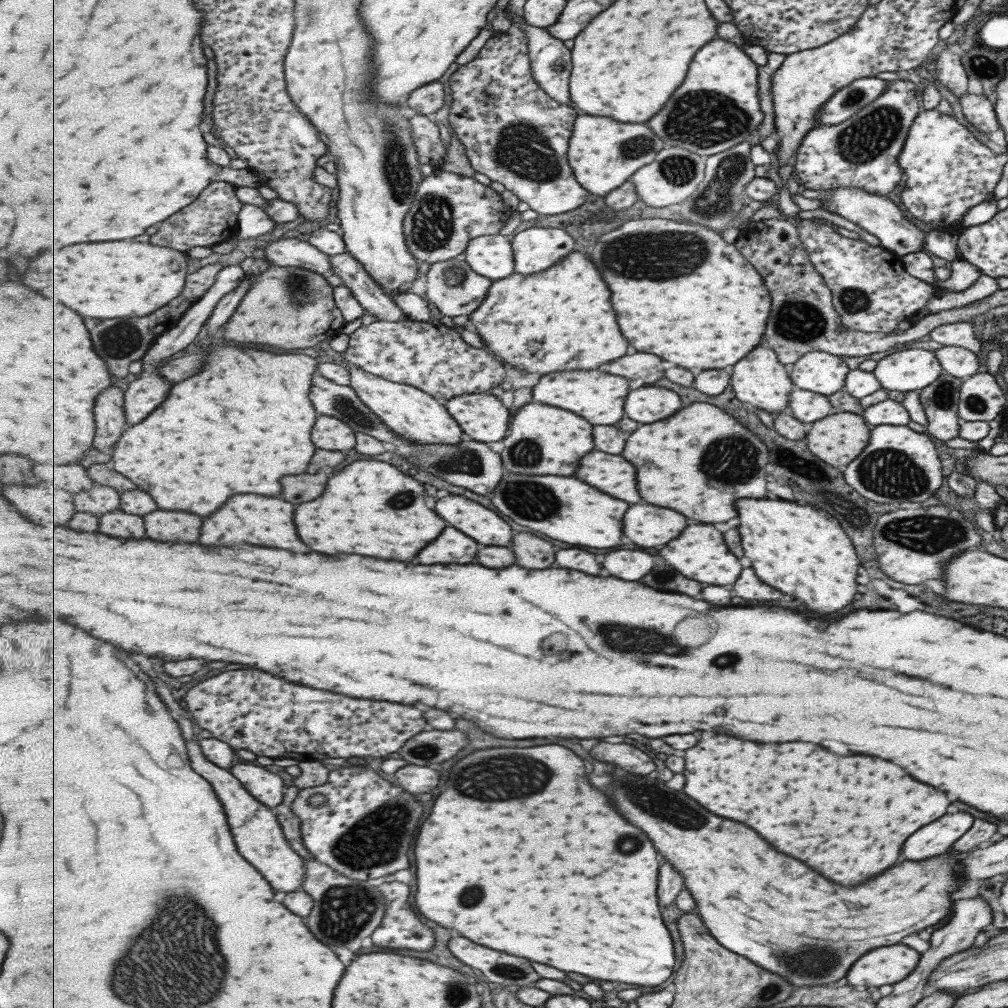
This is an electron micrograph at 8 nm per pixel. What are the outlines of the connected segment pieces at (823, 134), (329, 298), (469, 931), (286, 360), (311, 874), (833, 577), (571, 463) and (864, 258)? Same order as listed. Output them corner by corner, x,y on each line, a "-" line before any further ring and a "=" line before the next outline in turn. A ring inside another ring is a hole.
893,80
888,82
879,99
857,109
839,125
813,128
796,155
795,172
801,183
819,191
851,186
874,196
887,197
897,184
903,183
903,171
899,170
897,160
908,129
921,111
915,89
907,80
=
271,264
265,271
253,275
253,285
243,298
235,316
225,326
225,340
243,344
265,344
277,348
315,348
320,342
330,340
342,330
347,322
334,297
334,287
327,282
325,274
303,267
281,267
=
549,744
539,748
491,748
491,750
479,750
461,762
457,762
445,782
447,790
441,792
437,798
437,804
423,824
415,848
417,858
417,908
427,918
461,932
461,936
467,936
475,940
477,944
511,952
513,956
523,956
533,962
551,964
563,972
575,972
597,980
609,980
609,982
623,982
623,984
635,984
635,986
661,986
671,978
675,972
675,948
673,948
673,936
669,928
663,922
659,900
657,900
657,888
659,888
659,860
657,850
653,842
647,838
647,834
641,828
635,828
629,824
613,806
613,802
603,792
593,792
591,786
579,782
577,776
585,774
583,758
579,758
573,750
-
623,844
631,844
627,850
623,850
=
213,346
209,350
211,350
211,356
209,356
209,364
205,366
205,370
199,376
179,382
173,388
171,396
165,404
161,404
147,420
143,420
143,424
137,424
131,430
127,430
123,434
123,438
119,440
119,444
115,444
110,462
111,467
117,472
131,478
145,492
149,492
163,510
191,510
205,518
215,514
233,494
251,492
251,494
263,494
263,496
277,496
283,492
283,484
279,482
283,476
307,472
307,468
317,452
317,446
311,440
311,430
314,430
320,415
311,398
314,390
315,371
318,370
319,365
317,358
307,356
307,354
291,354
290,352
274,354
273,352
263,352
263,350
251,350
251,348
241,350
241,348
231,348
231,346
219,346
219,348
=
305,860
307,876
303,882
303,890
314,898
313,912
307,918
307,924
311,924
315,936
319,936
319,940
323,940
327,946
345,946
353,952
361,950
361,942
372,936
387,914
383,892
378,886
349,878
319,860
=
745,498
739,500
739,518
741,518
741,538
743,538
745,554
747,558
751,558
753,568
759,572
759,578
765,584
785,594
797,596
811,612
821,612
819,616
825,616
827,612
841,612
849,602
855,600
857,594
855,576
857,576
859,560
839,522
831,518
827,512
791,500
=
533,400
525,404
512,417
510,430
502,440
504,449
500,453
506,472
511,474
537,474
537,476
575,476
581,458
595,450
594,425
586,417
553,408
=
797,220
799,235
807,245
815,271
823,277
831,291
831,304
839,314
841,325
866,333
895,331
903,320
912,321
914,315
940,290
931,283
909,276
903,270
899,255
861,239
839,235
832,226
813,220

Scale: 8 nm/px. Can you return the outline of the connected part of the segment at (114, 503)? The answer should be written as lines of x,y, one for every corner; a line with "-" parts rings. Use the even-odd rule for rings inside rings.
96,485
90,491
74,495
76,509
101,517
107,512
121,509
121,493
111,486

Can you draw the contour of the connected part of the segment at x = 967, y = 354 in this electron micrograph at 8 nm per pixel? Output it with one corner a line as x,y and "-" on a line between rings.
943,346
933,350
933,355
935,355
935,360
939,361
939,365
945,374
960,380
975,374
979,368
975,353
967,348

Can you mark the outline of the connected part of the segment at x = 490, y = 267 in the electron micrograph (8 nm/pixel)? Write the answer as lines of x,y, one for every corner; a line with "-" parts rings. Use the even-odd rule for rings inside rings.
480,236
471,241
463,258
475,272
498,281
515,273
514,245
507,236

